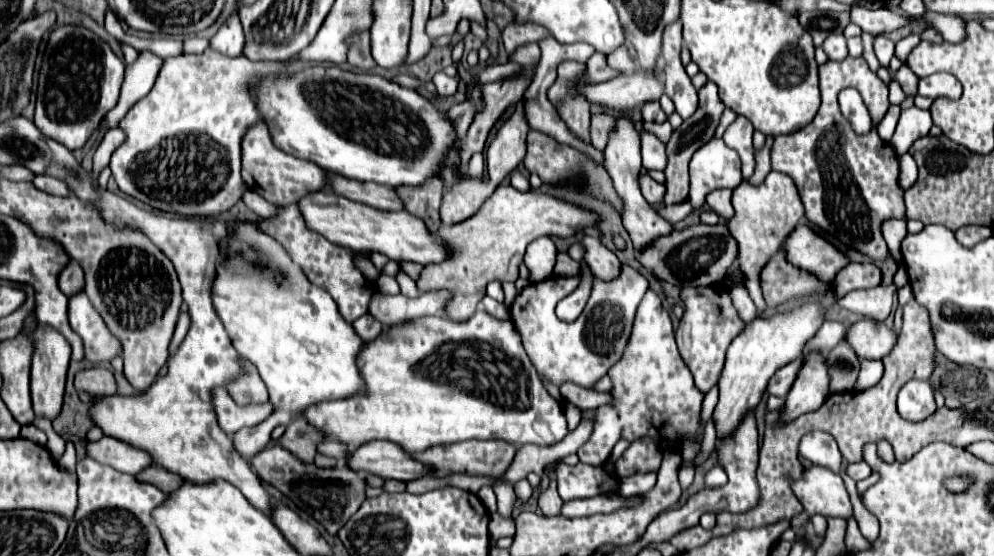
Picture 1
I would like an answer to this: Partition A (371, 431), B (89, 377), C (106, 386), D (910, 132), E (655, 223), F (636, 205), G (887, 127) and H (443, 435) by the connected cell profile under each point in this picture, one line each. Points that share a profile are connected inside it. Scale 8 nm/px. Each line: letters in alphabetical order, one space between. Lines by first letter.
A H
B C
D
E F
G

